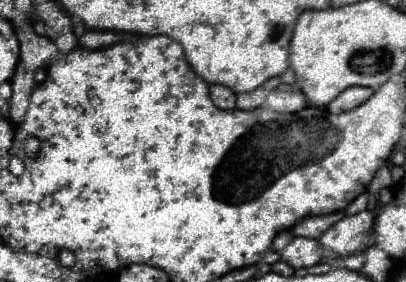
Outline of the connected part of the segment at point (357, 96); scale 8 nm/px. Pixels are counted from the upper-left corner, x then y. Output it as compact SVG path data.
M348 87L328 105L328 109L330 109L330 113L342 113L342 111L358 107L370 95L372 95L370 87Z

